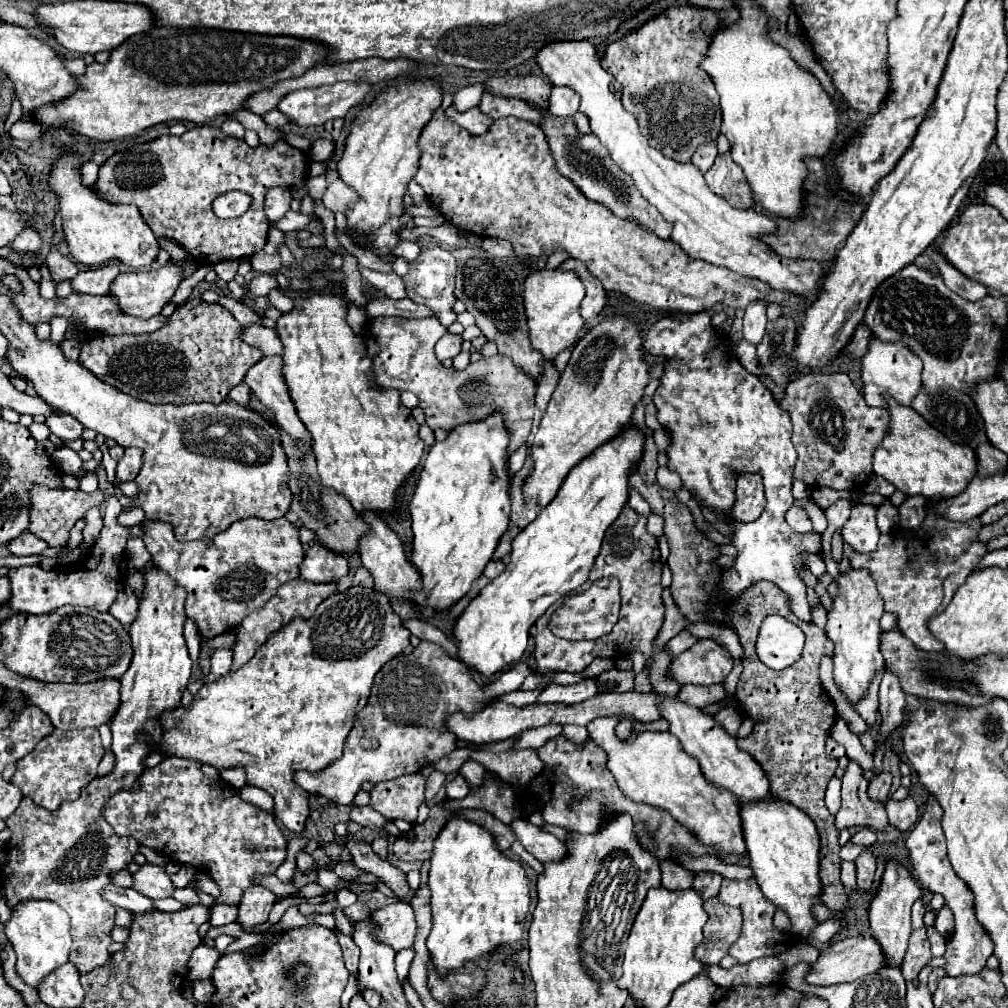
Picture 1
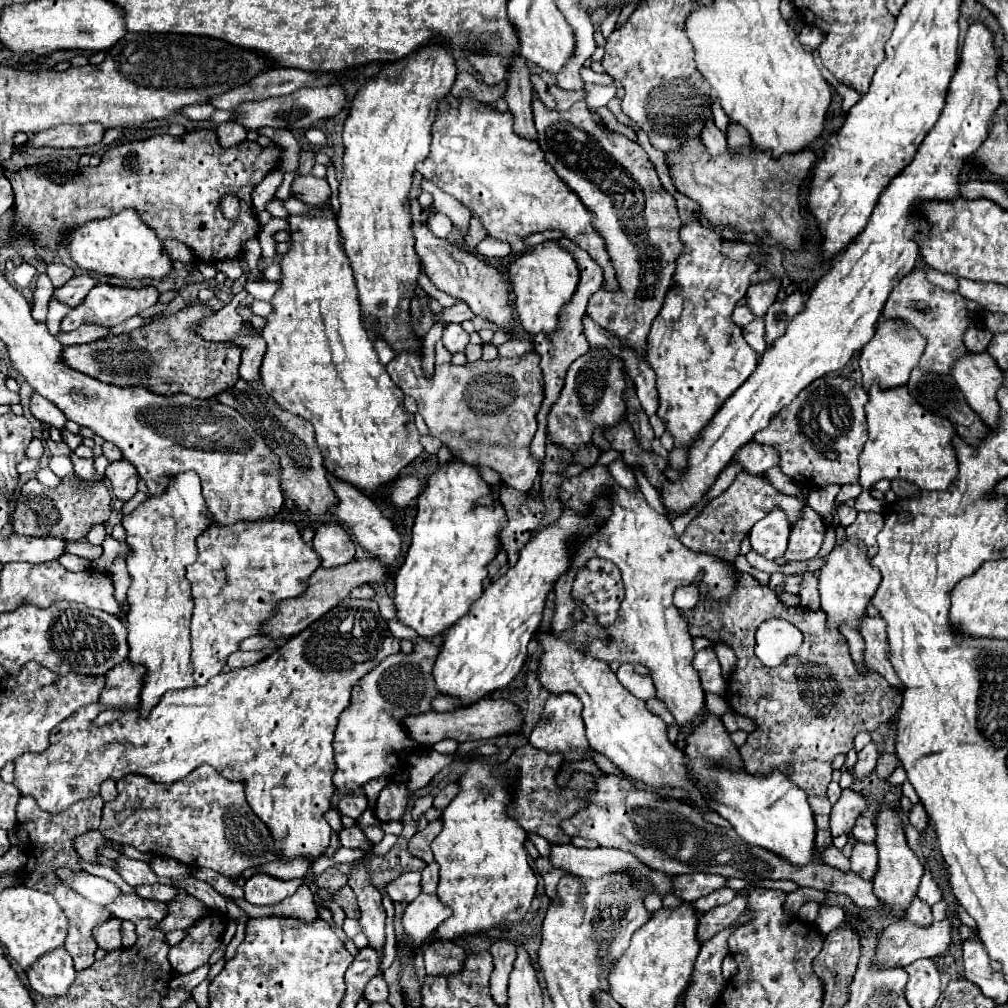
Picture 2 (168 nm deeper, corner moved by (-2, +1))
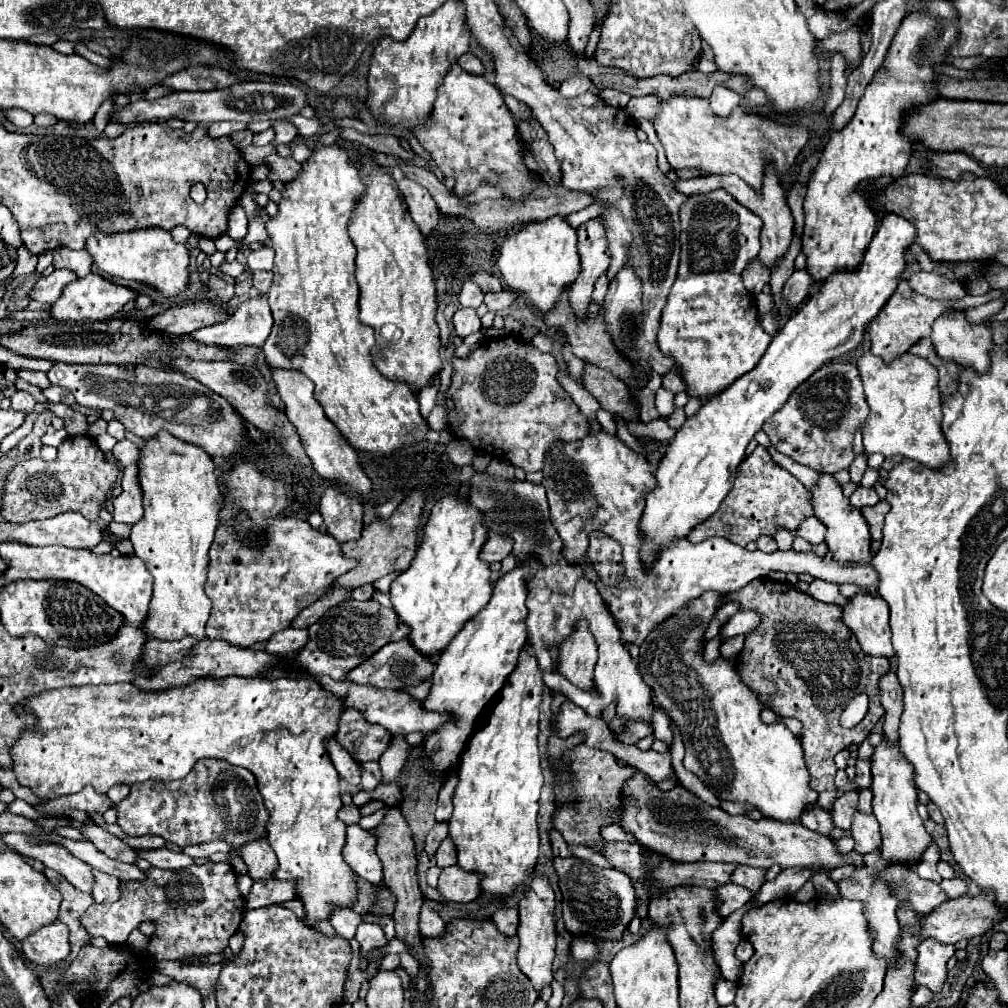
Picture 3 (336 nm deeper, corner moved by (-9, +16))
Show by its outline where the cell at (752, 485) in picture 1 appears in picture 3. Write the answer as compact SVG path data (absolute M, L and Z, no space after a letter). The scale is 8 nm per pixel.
M757 446L751 456L745 456L739 464L739 472L735 478L735 484L727 498L721 502L719 510L697 524L689 534L689 542L703 542L711 536L721 536L731 540L733 544L747 546L749 542L757 540L757 536L767 534L771 536L777 526L795 530L801 520L813 514L811 504L811 492L787 470L783 470L779 464L773 462L767 448Z

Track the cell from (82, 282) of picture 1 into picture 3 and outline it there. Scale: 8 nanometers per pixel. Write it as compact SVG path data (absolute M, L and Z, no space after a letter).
M55 270L51 276L39 278L37 284L31 290L31 298L43 304L53 304L53 300L57 300L63 292L63 288L69 282L75 282L77 274L71 270Z

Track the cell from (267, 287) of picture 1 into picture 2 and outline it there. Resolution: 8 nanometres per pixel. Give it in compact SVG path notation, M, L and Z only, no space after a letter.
M243 289L236 294L226 307L210 313L206 319L202 319L196 325L196 335L200 335L206 341L232 341L234 337L248 333L250 323L244 323L242 317L236 311L239 300L247 298L249 293Z

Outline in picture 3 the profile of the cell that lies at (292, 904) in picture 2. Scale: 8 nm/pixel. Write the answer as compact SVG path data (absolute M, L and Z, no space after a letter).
M333 908L333 912L329 914L329 924L335 928L339 936L345 936L347 940L351 940L355 936L357 926L361 924L361 918L357 912L349 908Z

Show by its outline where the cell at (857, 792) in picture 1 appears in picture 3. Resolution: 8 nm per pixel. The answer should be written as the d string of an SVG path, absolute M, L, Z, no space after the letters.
M849 790L849 792L843 792L835 804L833 804L833 822L837 824L837 828L841 830L849 830L851 828L851 820L857 812L857 800L859 800L859 792L857 790Z

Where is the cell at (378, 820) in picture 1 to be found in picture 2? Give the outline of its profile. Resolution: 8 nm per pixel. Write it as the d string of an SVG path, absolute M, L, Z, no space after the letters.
M342 795L342 799L340 799L340 803L338 803L338 809L340 809L340 813L342 815L348 815L348 817L352 817L352 819L358 819L364 811L366 811L366 807L368 807L368 799L364 797L364 795Z

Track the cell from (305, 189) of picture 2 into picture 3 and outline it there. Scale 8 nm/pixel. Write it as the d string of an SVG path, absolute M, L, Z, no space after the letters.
M271 154L269 162L273 164L271 180L281 180L281 182L293 182L301 174L301 164L295 162L293 158L281 158L279 154Z

